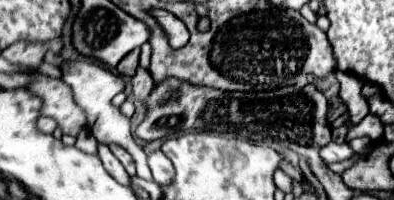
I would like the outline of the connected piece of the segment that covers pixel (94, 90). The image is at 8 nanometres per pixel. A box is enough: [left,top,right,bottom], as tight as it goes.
[60,59,152,181]

